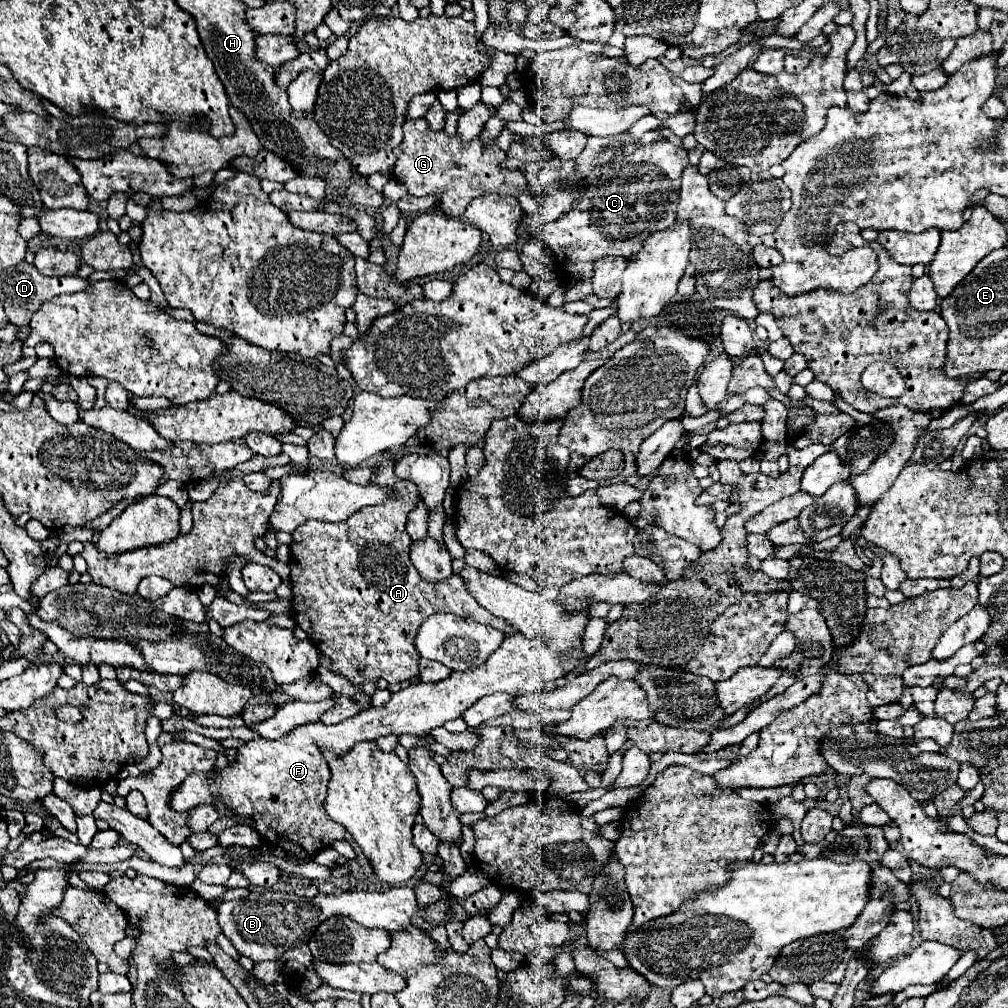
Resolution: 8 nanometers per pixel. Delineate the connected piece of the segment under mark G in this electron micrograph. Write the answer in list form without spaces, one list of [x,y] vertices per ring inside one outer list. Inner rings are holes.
[[[423,117],[405,121],[403,133],[405,139],[395,149],[397,155],[397,163],[393,167],[395,179],[405,183],[411,195],[423,197],[435,193],[439,197],[441,209],[453,217],[461,217],[465,213],[465,207],[483,193],[495,191],[503,195],[517,195],[517,191],[529,189],[519,169],[507,171],[499,167],[499,163],[505,159],[505,151],[499,151],[495,143],[485,147],[481,145],[479,139],[463,143],[457,137],[447,137],[443,131],[433,133]]]

